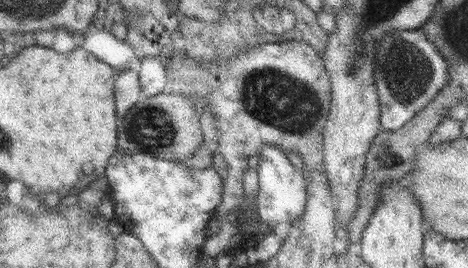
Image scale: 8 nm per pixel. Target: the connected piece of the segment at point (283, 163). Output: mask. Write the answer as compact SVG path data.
M263 144L258 156L258 190L255 194L255 204L259 222L267 228L274 228L280 221L292 222L303 215L307 199L307 180L302 176L302 169L290 165L288 158L277 146Z

